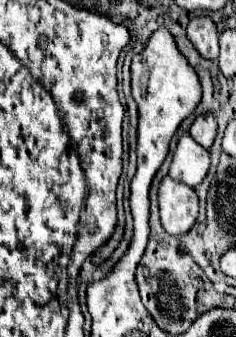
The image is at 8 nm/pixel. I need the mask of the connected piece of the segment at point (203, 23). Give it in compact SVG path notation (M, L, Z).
M196 16L190 20L188 38L192 40L202 58L212 60L218 56L218 30L208 16Z

